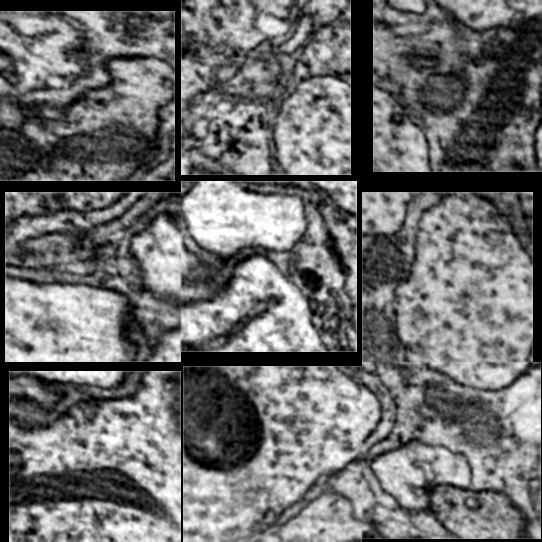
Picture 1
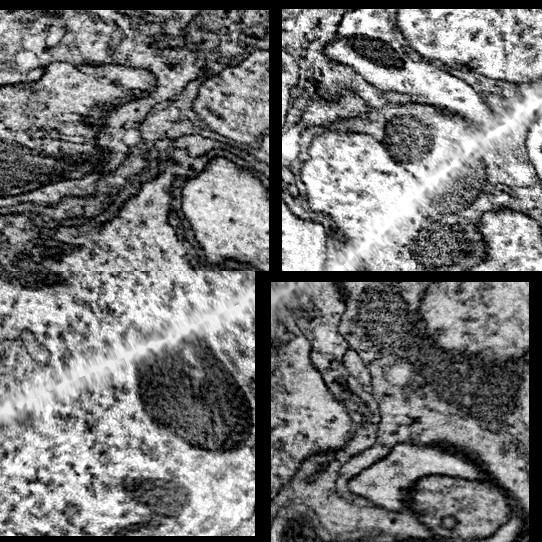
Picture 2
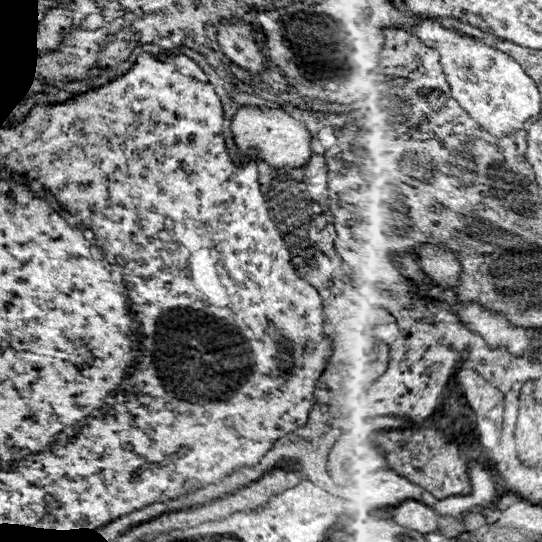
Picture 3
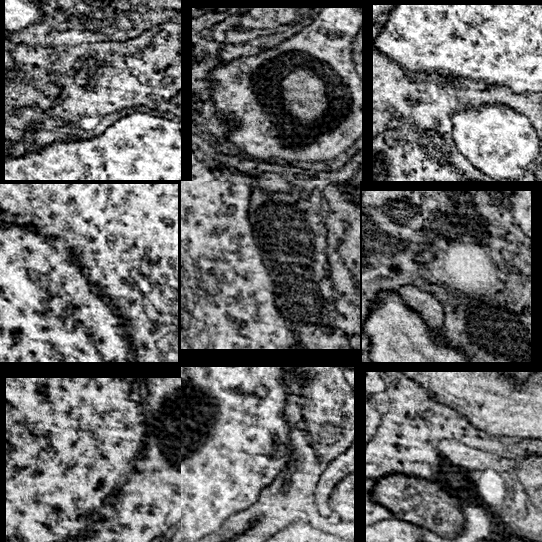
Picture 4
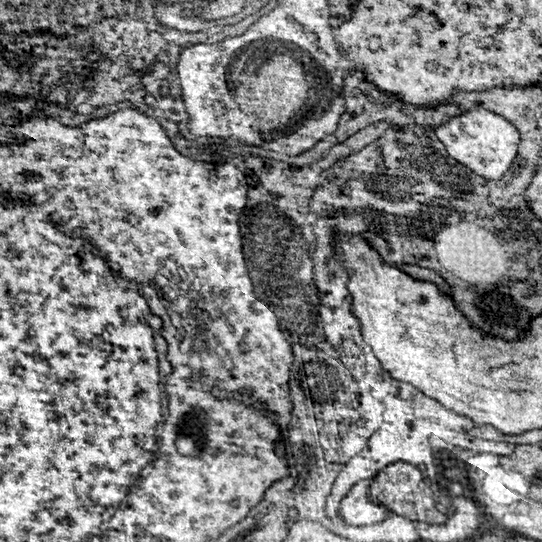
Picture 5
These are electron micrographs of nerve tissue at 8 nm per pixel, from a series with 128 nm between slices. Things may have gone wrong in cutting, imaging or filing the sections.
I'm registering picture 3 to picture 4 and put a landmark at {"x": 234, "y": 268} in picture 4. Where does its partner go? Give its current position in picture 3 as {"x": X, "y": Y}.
{"x": 243, "y": 232}

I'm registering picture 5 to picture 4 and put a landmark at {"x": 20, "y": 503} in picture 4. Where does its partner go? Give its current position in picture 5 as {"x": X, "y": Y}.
{"x": 25, "y": 493}

